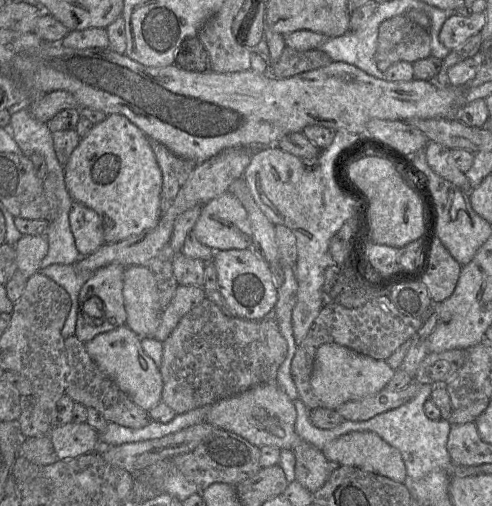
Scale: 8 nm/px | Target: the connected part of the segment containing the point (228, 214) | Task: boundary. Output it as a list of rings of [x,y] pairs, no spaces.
[[[229,192],[214,197],[202,206],[192,233],[200,243],[214,251],[247,249],[252,245],[247,212]]]

